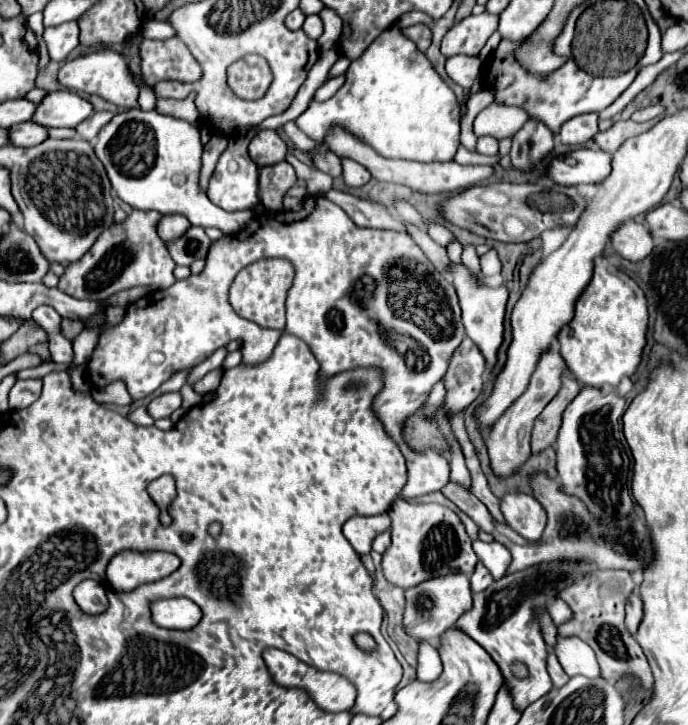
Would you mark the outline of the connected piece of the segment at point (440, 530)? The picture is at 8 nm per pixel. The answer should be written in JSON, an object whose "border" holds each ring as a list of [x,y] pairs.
{"border":[[[395,500],[389,508],[389,516],[391,546],[383,552],[383,574],[391,584],[407,590],[435,576],[473,572],[477,556],[471,548],[471,538],[467,536],[459,516],[449,508],[441,504],[413,504]]]}

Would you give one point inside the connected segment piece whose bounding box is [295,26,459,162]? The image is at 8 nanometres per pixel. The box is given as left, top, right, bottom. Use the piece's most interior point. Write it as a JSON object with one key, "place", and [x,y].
{"place":[392,100]}

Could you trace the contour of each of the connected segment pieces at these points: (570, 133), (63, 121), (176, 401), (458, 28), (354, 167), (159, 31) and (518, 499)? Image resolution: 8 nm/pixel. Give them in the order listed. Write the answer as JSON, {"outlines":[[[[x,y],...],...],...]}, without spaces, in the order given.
{"outlines":[[[[595,112],[585,114],[585,116],[575,116],[573,120],[567,120],[567,124],[561,128],[559,138],[563,144],[581,146],[599,132],[597,122],[599,122],[599,116]]],[[[69,90],[49,92],[37,106],[33,122],[47,128],[75,128],[95,112],[93,104]]],[[[171,392],[171,394],[163,394],[163,396],[155,398],[147,408],[149,408],[149,414],[155,420],[159,420],[159,418],[169,418],[179,406],[181,406],[181,394]]],[[[483,12],[479,16],[467,16],[465,20],[457,22],[443,38],[441,52],[443,56],[477,56],[479,50],[485,46],[487,38],[497,30],[497,16]]],[[[343,160],[343,174],[341,174],[341,178],[351,188],[361,188],[363,184],[367,184],[371,180],[369,172],[361,164],[357,164],[353,160]]],[[[155,18],[145,20],[141,26],[141,32],[143,32],[143,38],[153,38],[153,40],[165,40],[165,38],[175,36],[173,28],[167,22],[159,22]]],[[[523,492],[507,494],[501,500],[501,512],[505,516],[505,522],[523,538],[527,540],[539,540],[541,532],[545,528],[547,512],[545,508],[533,500],[533,496]]]]}

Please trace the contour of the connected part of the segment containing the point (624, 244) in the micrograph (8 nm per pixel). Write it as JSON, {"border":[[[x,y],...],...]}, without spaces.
{"border":[[[633,220],[629,224],[623,224],[621,232],[613,232],[611,244],[629,262],[641,262],[655,250],[655,240],[649,228]]]}

